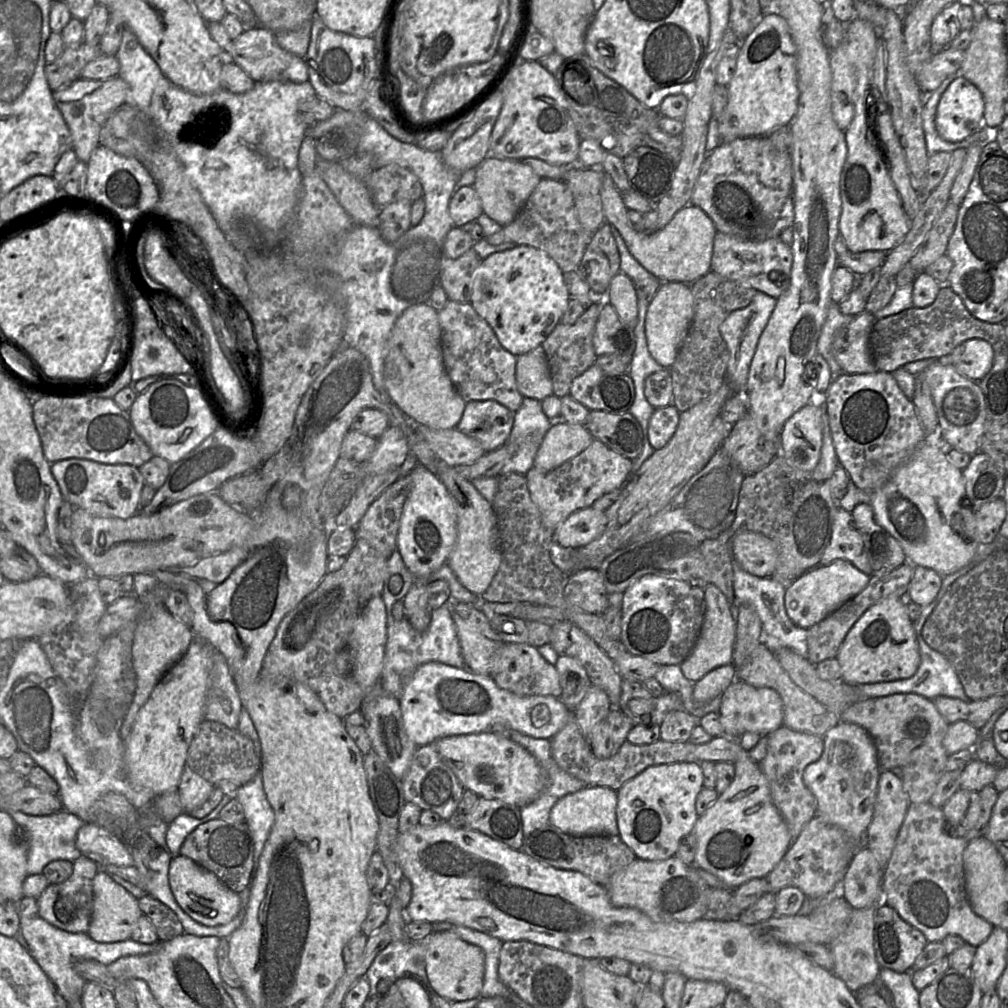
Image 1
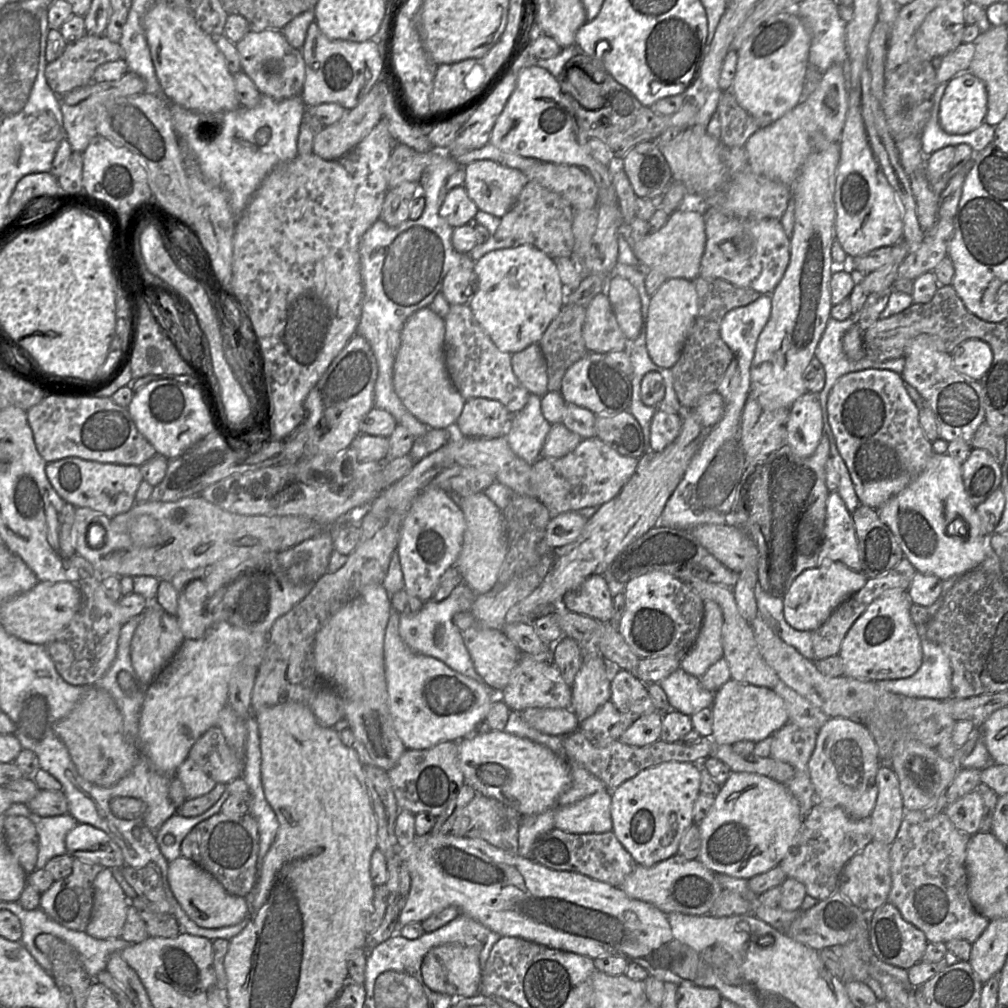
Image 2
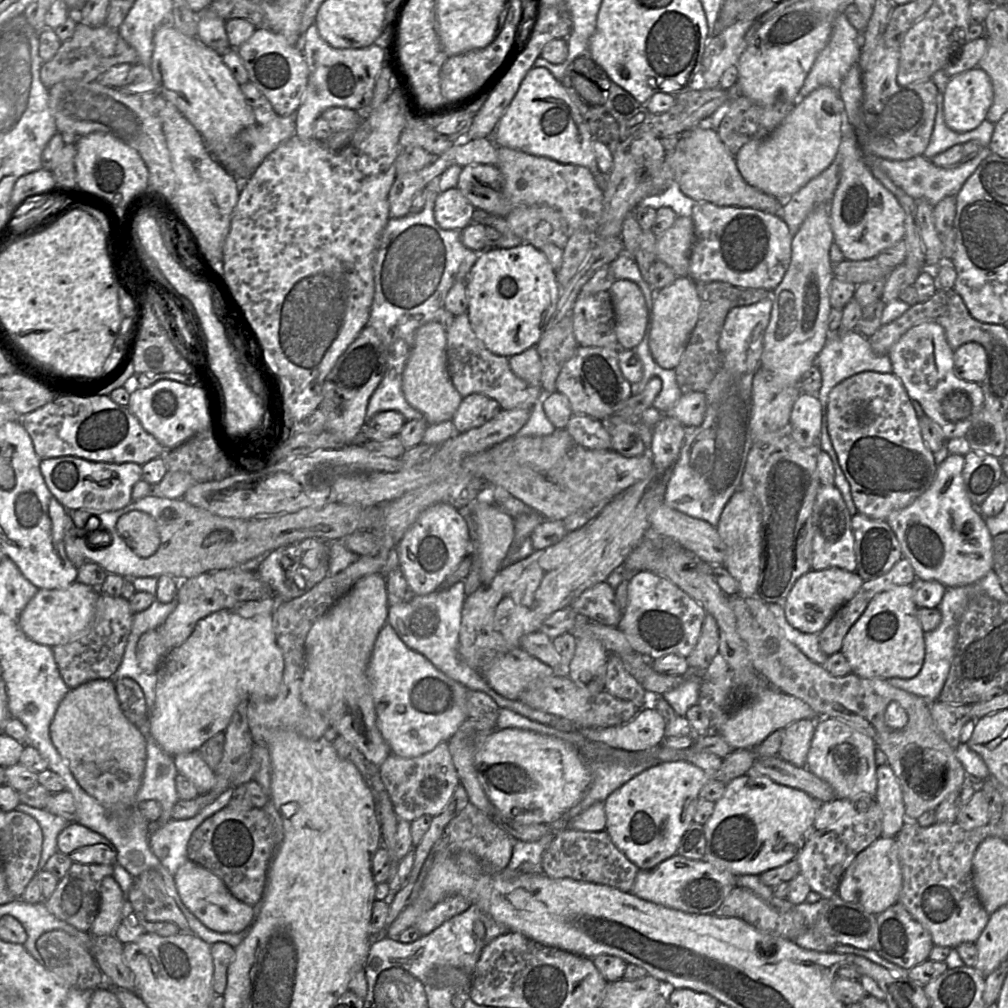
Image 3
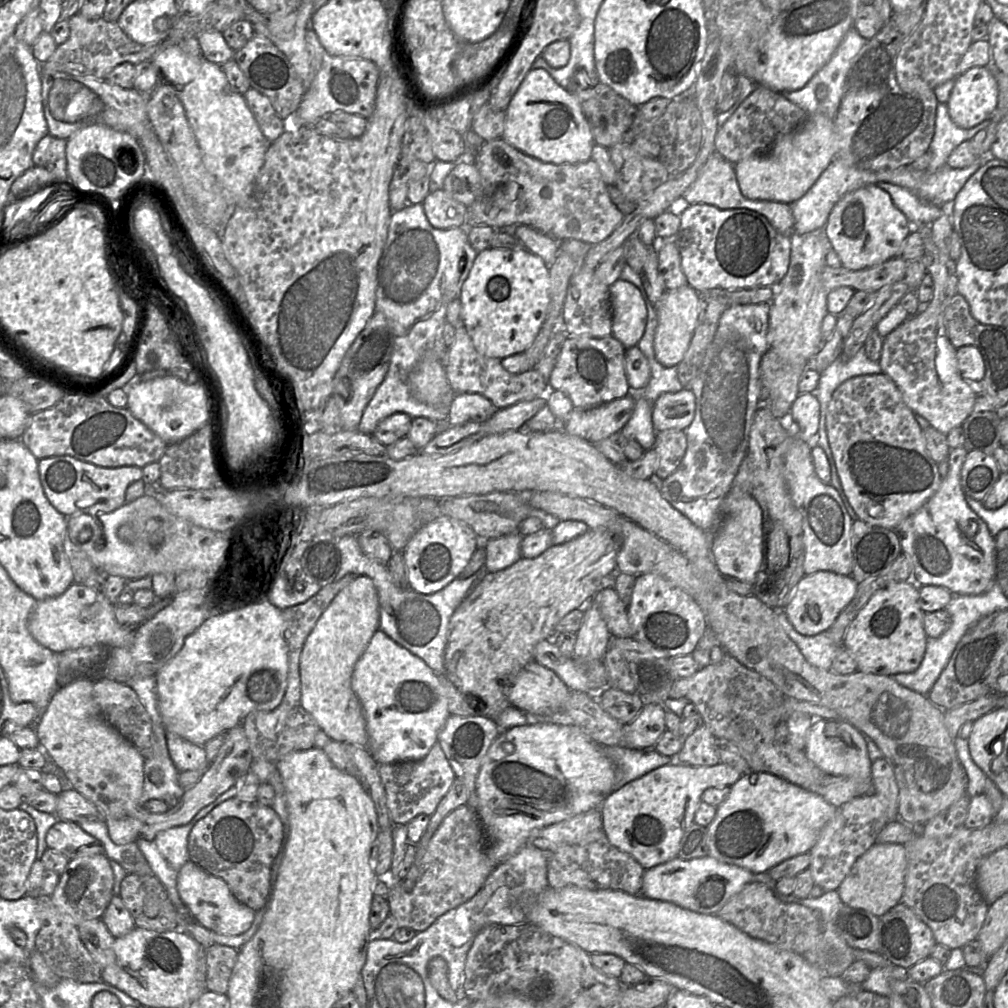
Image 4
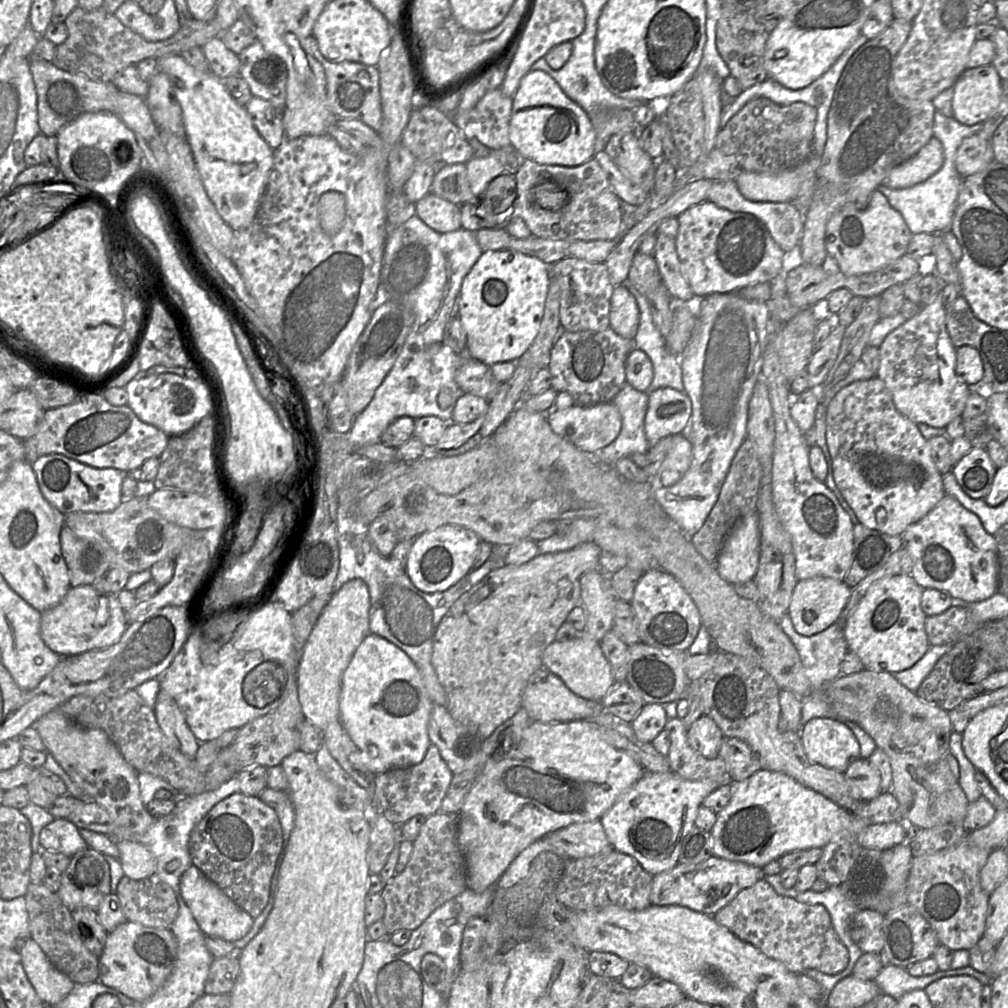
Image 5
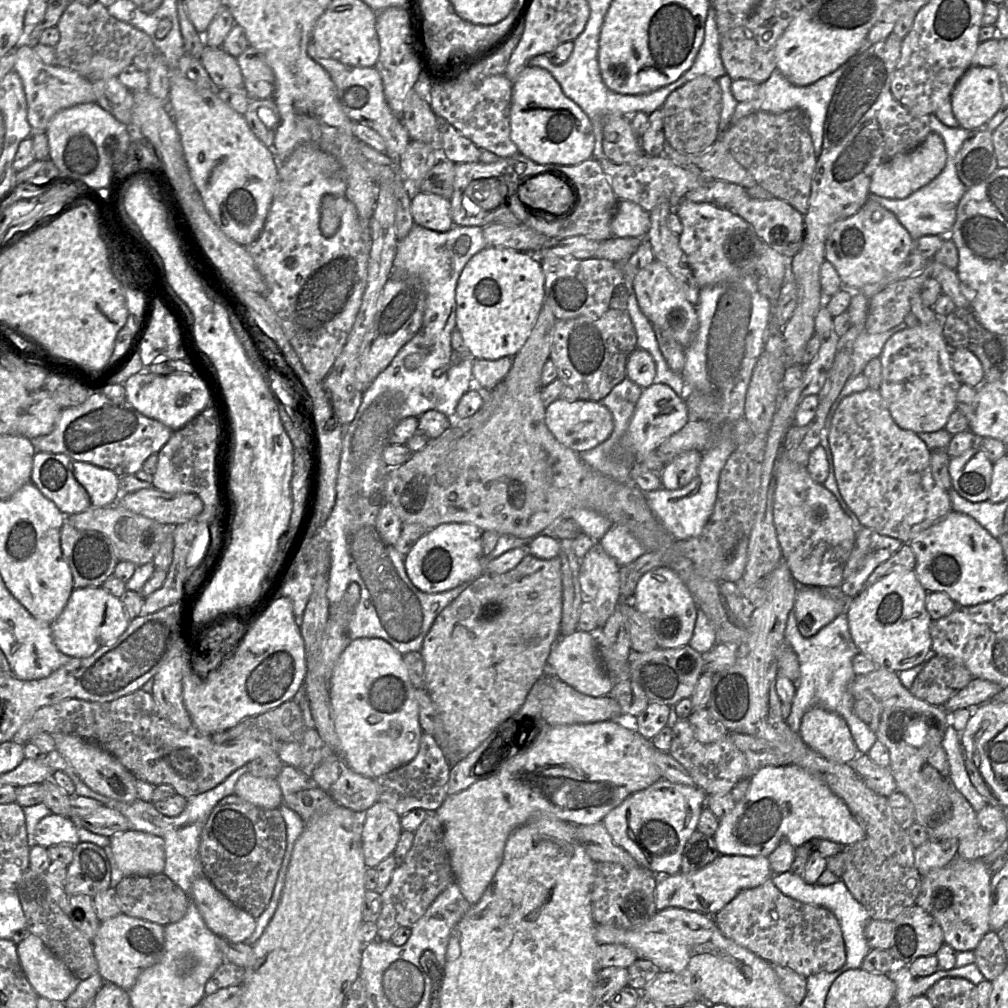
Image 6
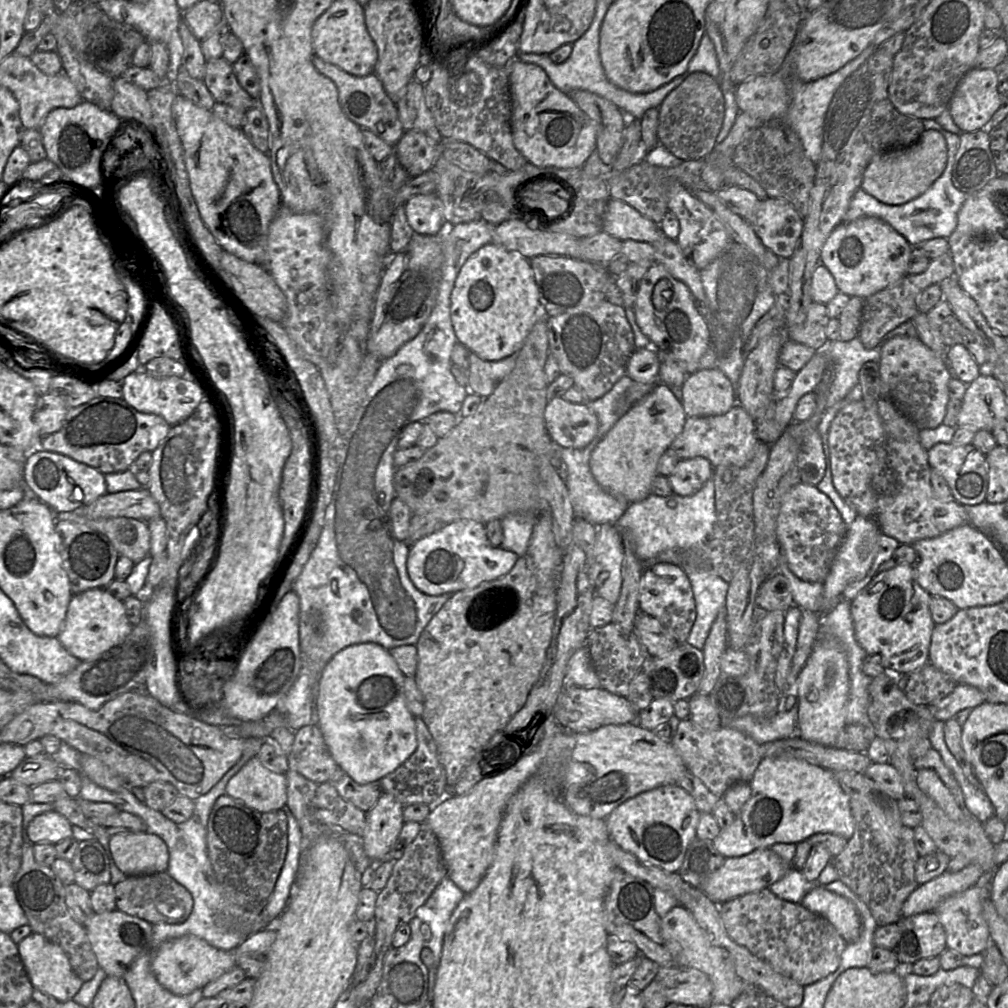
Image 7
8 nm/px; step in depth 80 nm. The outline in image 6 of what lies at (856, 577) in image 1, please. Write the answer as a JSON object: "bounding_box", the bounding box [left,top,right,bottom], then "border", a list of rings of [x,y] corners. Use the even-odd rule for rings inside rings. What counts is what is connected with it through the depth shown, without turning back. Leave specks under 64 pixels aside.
{"bounding_box":[793,586,847,637],"border":[[[815,586],[797,588],[793,611],[800,634],[812,637],[841,613],[847,613],[847,600],[837,600]]]}

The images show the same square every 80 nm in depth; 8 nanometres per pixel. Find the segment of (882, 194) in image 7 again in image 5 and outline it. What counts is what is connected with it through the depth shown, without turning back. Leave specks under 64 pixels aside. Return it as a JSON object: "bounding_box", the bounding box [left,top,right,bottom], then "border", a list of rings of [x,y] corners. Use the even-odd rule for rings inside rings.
{"bounding_box":[882,136,943,189],"border":[[[933,136],[913,157],[893,168],[882,184],[891,189],[915,186],[937,173],[943,163],[943,146]]]}

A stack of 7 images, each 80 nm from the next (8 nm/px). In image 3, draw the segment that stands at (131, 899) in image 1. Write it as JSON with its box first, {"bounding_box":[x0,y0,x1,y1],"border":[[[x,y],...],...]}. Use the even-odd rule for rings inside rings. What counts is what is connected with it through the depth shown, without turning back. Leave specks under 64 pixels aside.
{"bounding_box":[89,876,125,936],"border":[[[106,876],[100,885],[100,902],[96,918],[89,930],[92,936],[114,935],[122,917],[125,896],[113,876]]]}

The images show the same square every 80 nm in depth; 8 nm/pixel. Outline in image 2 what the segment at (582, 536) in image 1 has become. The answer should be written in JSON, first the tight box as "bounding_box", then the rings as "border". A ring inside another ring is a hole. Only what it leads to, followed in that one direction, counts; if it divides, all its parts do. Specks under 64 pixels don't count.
{"bounding_box":[545,512,587,549],"border":[[[565,512],[551,518],[546,526],[545,543],[554,549],[575,541],[587,520],[578,512]]]}

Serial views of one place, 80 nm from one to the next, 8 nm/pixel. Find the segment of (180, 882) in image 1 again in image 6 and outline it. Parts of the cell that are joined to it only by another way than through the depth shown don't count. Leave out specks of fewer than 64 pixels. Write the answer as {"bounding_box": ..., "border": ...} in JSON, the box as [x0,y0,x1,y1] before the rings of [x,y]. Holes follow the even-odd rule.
{"bounding_box":[191,876,256,943],"border":[[[205,876],[194,880],[191,898],[207,928],[232,943],[244,943],[254,932],[256,920],[223,896]]]}

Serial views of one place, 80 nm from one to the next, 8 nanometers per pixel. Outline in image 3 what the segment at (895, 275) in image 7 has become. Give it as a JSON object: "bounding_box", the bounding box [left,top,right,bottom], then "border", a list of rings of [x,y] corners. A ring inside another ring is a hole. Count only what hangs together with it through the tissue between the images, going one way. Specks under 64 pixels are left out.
{"bounding_box":[830,120,905,260],"border":[[[846,120],[843,122],[843,134],[836,161],[840,166],[841,175],[833,199],[830,202],[830,221],[834,243],[839,246],[846,260],[874,259],[881,251],[904,239],[905,211],[895,195],[874,177],[870,167],[864,161],[864,152],[858,143],[856,132]]]}

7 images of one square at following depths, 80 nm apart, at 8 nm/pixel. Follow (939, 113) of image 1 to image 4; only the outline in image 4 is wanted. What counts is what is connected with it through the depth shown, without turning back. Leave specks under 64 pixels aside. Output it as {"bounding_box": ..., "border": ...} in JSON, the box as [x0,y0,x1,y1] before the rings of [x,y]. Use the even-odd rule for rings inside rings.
{"bounding_box":[947,67,998,129],"border":[[[973,67],[955,78],[947,102],[951,120],[969,129],[990,119],[998,104],[997,82],[987,67]]]}

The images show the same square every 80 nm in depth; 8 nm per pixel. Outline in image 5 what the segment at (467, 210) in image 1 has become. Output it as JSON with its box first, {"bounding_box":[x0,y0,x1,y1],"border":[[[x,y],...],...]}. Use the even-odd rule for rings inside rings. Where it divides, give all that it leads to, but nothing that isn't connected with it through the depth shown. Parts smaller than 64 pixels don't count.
{"bounding_box":[414,192,461,233],"border":[[[431,192],[414,204],[414,212],[436,232],[448,233],[461,228],[460,206]]]}

